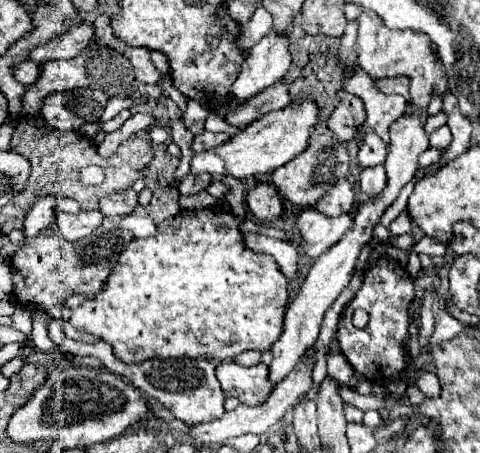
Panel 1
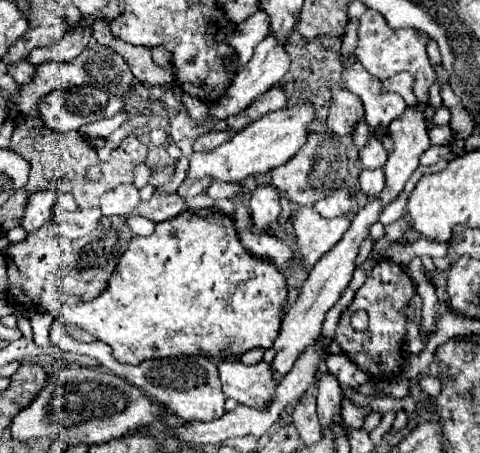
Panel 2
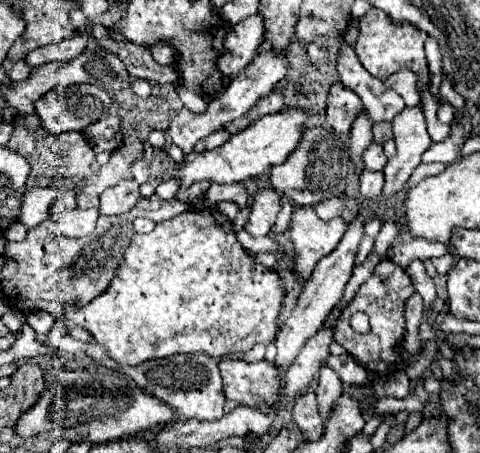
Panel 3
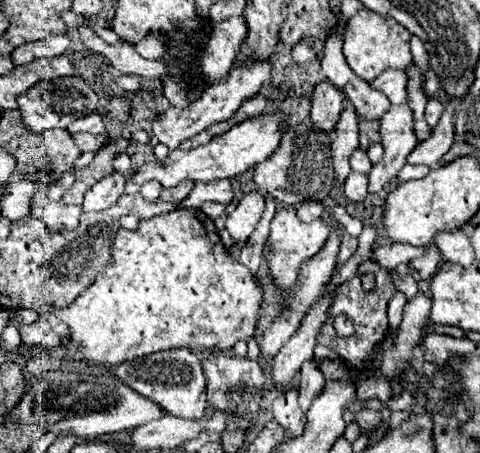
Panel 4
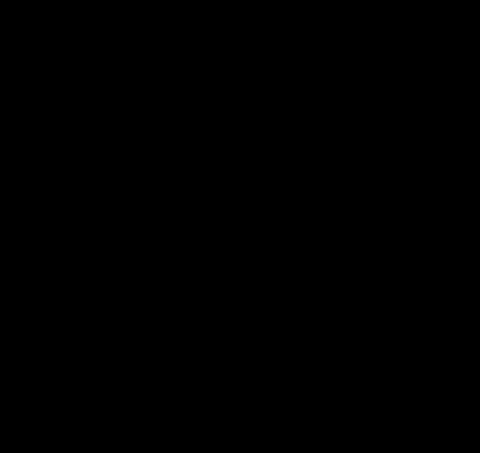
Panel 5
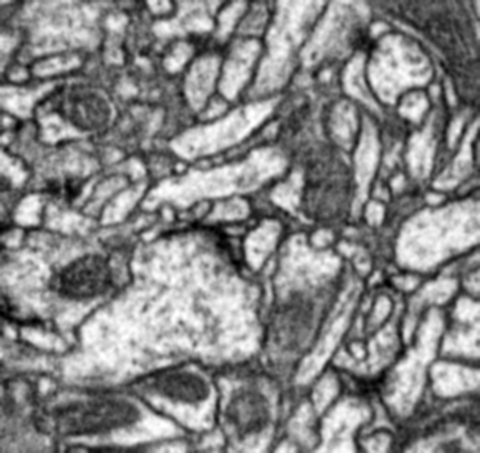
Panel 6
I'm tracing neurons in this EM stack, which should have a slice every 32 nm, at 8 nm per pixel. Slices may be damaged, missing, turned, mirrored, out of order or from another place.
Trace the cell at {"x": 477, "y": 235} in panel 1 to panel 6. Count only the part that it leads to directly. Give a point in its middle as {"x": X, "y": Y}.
{"x": 474, "y": 285}

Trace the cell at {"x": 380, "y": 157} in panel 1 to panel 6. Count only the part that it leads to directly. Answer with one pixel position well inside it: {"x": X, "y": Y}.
{"x": 382, "y": 194}

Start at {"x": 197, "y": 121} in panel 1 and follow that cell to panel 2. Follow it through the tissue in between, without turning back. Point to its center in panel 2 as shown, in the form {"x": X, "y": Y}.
{"x": 195, "y": 106}

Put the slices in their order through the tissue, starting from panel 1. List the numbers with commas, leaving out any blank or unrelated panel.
1, 2, 3, 4, 6

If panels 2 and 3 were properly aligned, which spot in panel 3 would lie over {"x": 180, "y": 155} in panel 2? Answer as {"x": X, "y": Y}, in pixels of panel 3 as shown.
{"x": 180, "y": 155}

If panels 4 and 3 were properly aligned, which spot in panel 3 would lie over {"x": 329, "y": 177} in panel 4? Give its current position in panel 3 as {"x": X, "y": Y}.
{"x": 344, "y": 176}

